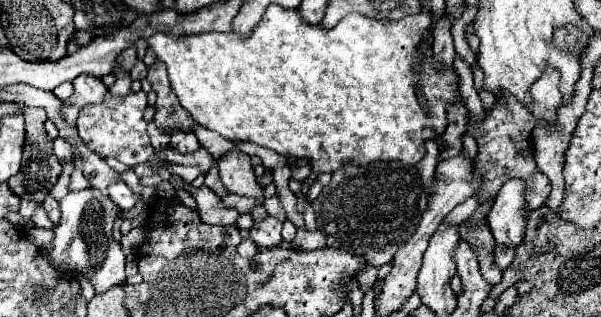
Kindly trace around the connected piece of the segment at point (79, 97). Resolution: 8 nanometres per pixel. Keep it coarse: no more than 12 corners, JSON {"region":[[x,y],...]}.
{"region":[[80,75],[62,105],[68,123],[78,111],[102,103],[108,87],[98,77]]}

